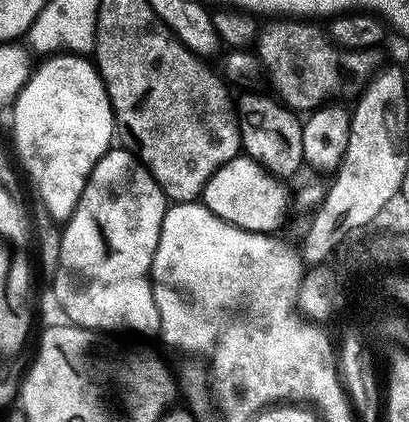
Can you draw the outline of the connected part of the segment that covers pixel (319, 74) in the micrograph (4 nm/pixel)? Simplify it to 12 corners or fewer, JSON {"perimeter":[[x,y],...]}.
{"perimeter":[[316,22],[260,28],[255,54],[286,107],[356,100],[382,70]]}

